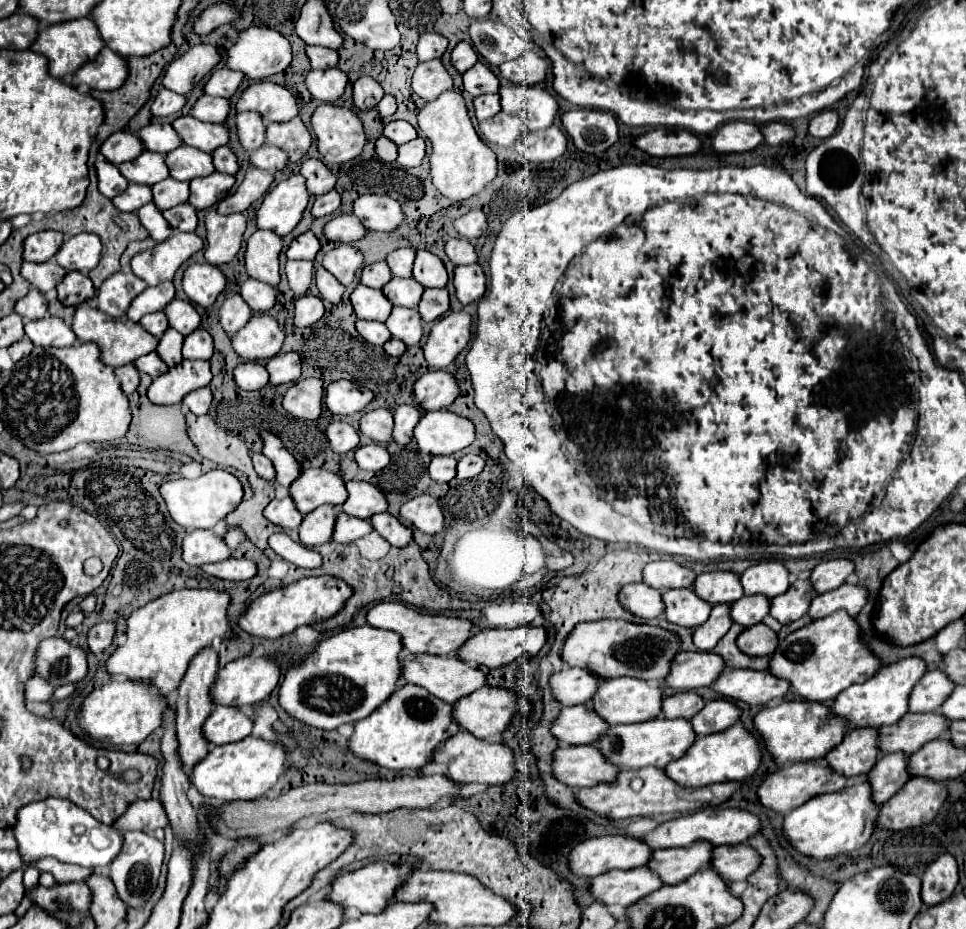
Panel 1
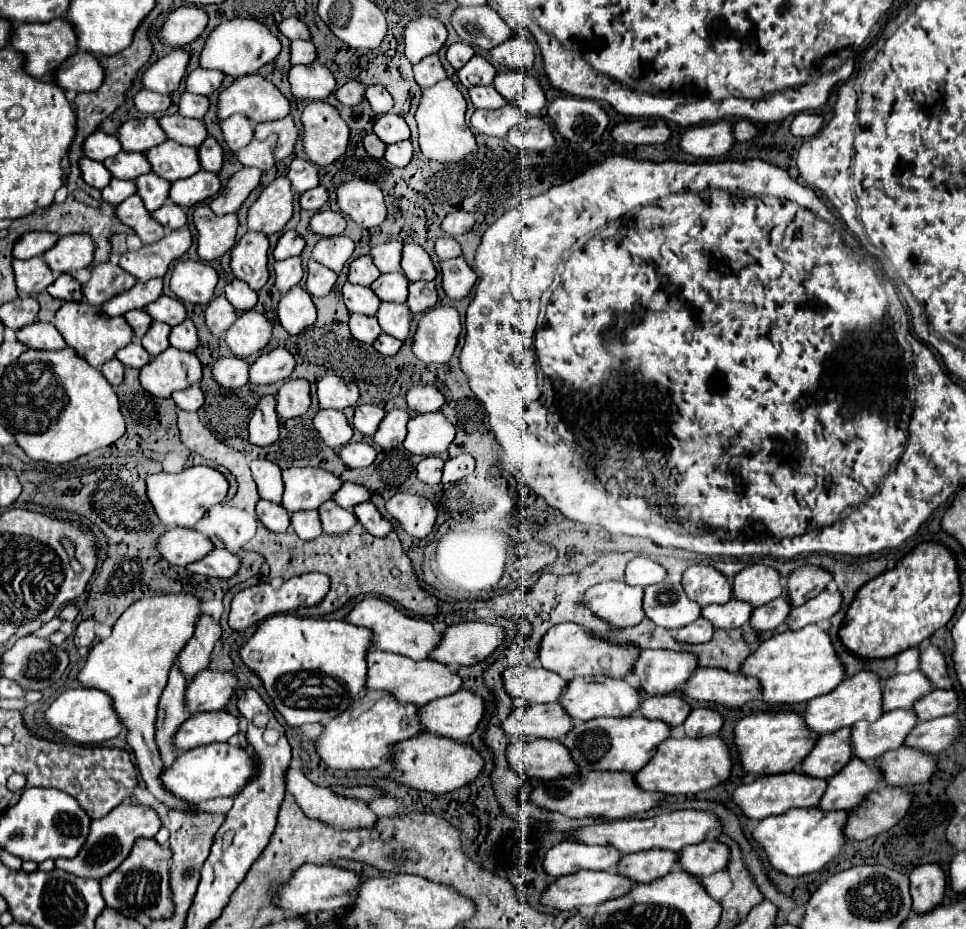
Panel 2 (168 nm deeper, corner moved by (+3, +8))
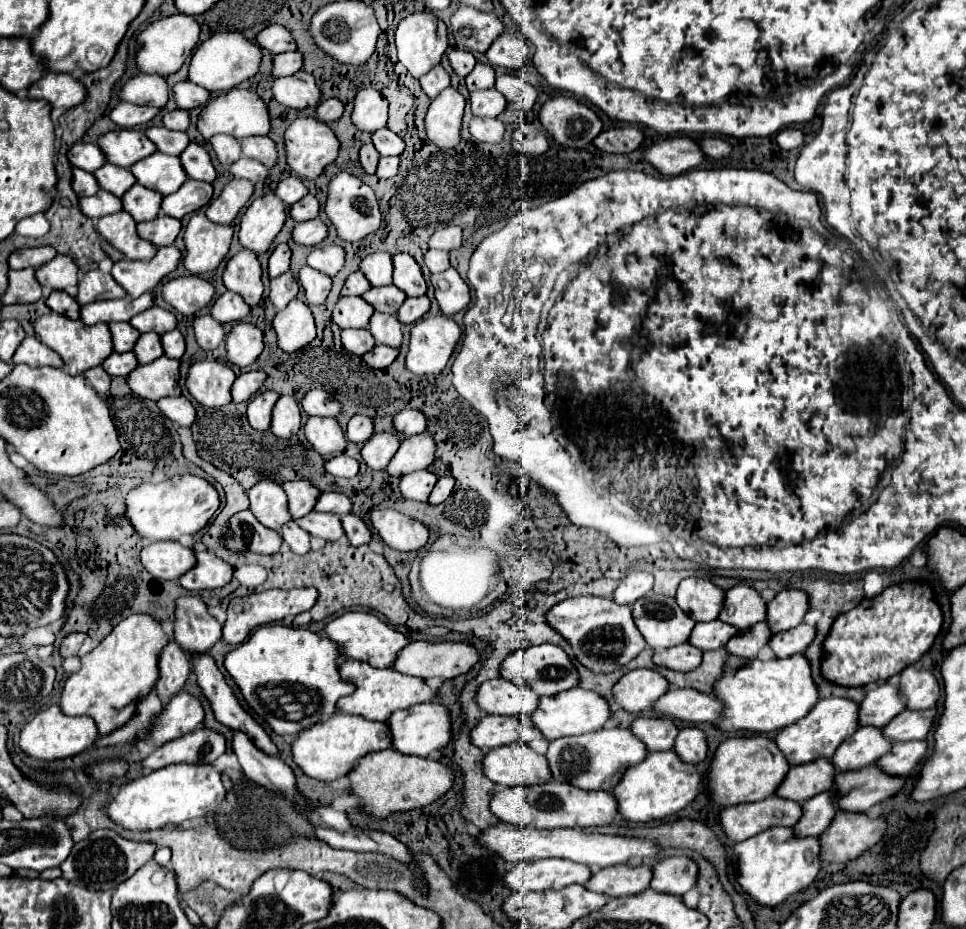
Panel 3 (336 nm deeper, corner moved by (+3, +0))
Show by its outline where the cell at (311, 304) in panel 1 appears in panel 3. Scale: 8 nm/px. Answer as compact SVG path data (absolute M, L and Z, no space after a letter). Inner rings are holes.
M293 299L289 307L277 311L273 319L273 329L279 337L279 347L293 353L315 339L315 323L307 303Z

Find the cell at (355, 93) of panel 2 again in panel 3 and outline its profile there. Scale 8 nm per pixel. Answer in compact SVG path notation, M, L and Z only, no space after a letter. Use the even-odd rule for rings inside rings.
M327 99L323 103L319 103L317 107L317 119L325 121L325 123L331 123L331 121L337 121L345 111L345 103L339 101L339 99Z

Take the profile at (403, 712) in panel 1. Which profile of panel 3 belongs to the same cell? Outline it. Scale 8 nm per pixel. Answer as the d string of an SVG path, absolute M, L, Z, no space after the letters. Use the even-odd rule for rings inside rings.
M335 713L327 721L307 727L299 733L297 741L293 743L293 759L303 769L305 775L329 783L353 771L357 759L365 757L367 753L389 749L389 747L391 747L391 739L389 739L387 723L361 719L361 715Z

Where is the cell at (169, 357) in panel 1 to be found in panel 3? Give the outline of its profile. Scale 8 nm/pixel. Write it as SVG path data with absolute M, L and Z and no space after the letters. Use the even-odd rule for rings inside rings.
M143 333L137 341L137 345L133 347L137 361L141 365L145 363L153 363L155 359L159 359L163 355L163 347L161 347L161 335L153 335L153 333Z

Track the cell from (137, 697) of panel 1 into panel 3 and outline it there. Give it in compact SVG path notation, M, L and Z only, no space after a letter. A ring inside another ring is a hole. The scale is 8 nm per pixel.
M51 705L49 709L41 711L33 721L29 721L23 731L21 731L21 749L35 757L35 759L43 759L43 761L53 761L53 759L65 759L71 755L79 755L81 751L93 747L93 743L97 743L99 739L99 731L97 725L93 723L93 719L89 719L89 715L81 715L81 717L69 717L61 711L59 705Z

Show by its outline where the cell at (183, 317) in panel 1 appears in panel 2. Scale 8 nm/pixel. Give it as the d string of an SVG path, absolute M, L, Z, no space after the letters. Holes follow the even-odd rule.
M161 295L157 301L149 303L143 311L153 321L161 321L161 323L167 323L171 327L175 327L175 325L185 321L185 307L183 307L183 303L179 299L167 297L167 295Z

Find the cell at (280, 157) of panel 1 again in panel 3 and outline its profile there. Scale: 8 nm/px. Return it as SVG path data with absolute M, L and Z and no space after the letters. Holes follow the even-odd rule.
M241 157L239 161L235 161L229 167L231 175L237 179L249 179L251 183L263 181L267 177L267 167L263 163L259 163L257 159L249 159L249 157Z

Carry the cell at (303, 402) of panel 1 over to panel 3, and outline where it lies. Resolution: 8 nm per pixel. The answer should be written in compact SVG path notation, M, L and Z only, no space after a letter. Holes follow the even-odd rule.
M281 395L273 407L271 433L283 439L295 435L301 427L301 407L293 395Z

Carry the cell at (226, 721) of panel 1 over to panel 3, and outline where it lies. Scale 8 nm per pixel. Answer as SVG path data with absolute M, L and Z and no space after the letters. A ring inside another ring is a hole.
M197 727L173 743L165 743L143 759L143 771L157 771L173 763L213 763L225 753L225 737L213 729Z

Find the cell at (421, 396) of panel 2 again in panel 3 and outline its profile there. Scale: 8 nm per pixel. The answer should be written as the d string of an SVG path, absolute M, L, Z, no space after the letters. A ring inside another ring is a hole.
M403 409L395 415L395 429L405 437L417 435L427 429L427 419L417 409Z

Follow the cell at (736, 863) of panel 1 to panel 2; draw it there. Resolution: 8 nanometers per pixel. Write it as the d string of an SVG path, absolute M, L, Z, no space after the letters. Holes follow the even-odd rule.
M701 841L697 845L683 847L677 853L679 867L697 879L721 871L727 859L729 859L729 849L719 841Z

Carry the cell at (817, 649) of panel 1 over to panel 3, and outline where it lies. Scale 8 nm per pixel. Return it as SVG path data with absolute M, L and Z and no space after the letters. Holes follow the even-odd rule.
M803 653L791 655L791 659L751 659L741 669L725 673L715 683L713 693L725 705L725 717L719 723L725 731L745 729L755 733L771 733L805 717L819 701L819 687L811 677L811 663Z

